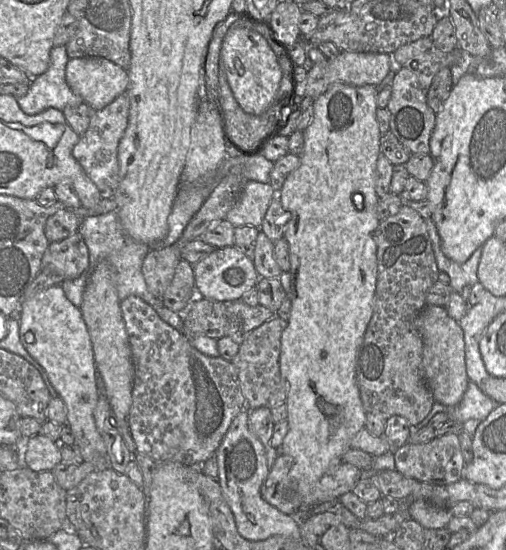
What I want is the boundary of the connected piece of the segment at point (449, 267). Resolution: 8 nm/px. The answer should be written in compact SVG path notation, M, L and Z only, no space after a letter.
M425 218L428 233L432 243L439 271L447 273L450 277L450 286L454 291L461 294L461 290L466 286L473 286L478 280L478 266L482 254L482 246L478 247L471 257L464 263L459 264L444 255L441 249L440 236L432 218Z

